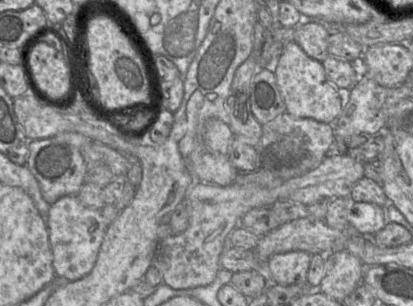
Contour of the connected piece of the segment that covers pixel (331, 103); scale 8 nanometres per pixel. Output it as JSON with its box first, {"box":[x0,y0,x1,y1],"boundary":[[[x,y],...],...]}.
{"box":[274,42,342,124],"boundary":[[[297,42],[286,45],[274,73],[287,113],[327,124],[338,119],[342,111],[340,91],[328,80],[322,62],[309,57]]]}

